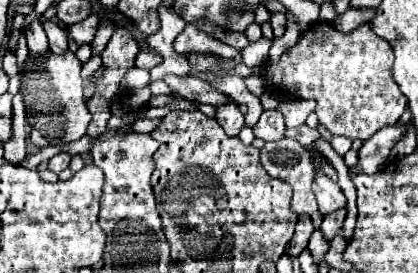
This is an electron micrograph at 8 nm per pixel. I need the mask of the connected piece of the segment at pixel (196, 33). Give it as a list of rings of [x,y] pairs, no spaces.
[[[186,26],[182,30],[182,34],[176,36],[176,52],[180,52],[180,54],[190,54],[190,52],[214,54],[214,56],[220,56],[226,60],[240,54],[238,48],[226,46],[226,44],[218,42],[216,38],[210,38],[208,34],[200,34],[200,30],[192,28],[192,26]]]

